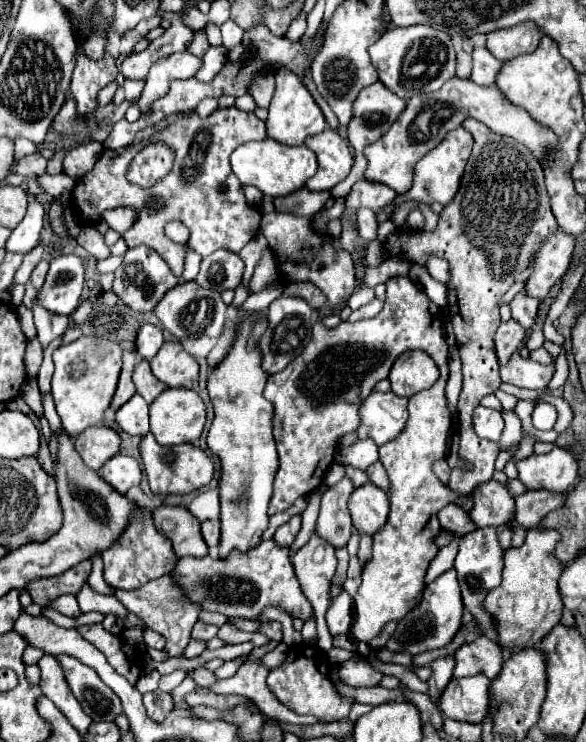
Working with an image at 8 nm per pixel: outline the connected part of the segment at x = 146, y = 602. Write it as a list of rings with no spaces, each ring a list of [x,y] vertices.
[[[165,574],[161,578],[155,578],[155,580],[147,582],[145,586],[129,590],[129,592],[127,590],[115,590],[115,596],[121,600],[121,604],[129,612],[137,614],[145,622],[145,628],[155,630],[161,636],[165,636],[165,640],[167,640],[165,650],[169,652],[169,656],[177,657],[179,654],[183,654],[183,650],[191,638],[191,628],[199,618],[201,606],[197,606],[197,602],[191,602],[187,598],[187,594],[177,584],[173,574]]]

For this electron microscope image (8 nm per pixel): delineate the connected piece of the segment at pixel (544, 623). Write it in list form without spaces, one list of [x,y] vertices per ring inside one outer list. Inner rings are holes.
[[[529,528],[523,546],[505,552],[505,568],[501,586],[493,588],[485,598],[485,608],[493,614],[501,646],[511,646],[511,652],[539,644],[553,626],[561,620],[563,600],[559,594],[559,578],[565,564],[555,556],[555,544],[561,542],[557,530]]]

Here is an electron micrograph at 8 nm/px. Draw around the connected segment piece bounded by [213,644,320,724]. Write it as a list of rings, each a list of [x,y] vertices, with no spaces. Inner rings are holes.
[[[271,644],[257,646],[247,656],[245,664],[235,676],[219,680],[213,690],[217,694],[239,694],[249,696],[265,716],[292,724],[314,724],[320,722],[315,716],[295,714],[281,704],[266,686],[269,669],[263,666],[261,658],[271,650]]]

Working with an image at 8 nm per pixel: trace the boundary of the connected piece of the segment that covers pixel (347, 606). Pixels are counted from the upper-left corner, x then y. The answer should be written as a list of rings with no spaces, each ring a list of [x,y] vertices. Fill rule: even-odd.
[[[347,592],[333,598],[329,610],[327,610],[327,626],[331,634],[345,634],[349,632],[353,622],[353,600]]]

